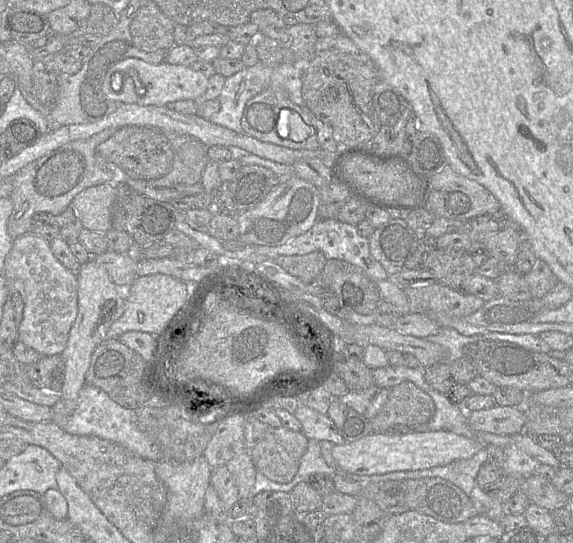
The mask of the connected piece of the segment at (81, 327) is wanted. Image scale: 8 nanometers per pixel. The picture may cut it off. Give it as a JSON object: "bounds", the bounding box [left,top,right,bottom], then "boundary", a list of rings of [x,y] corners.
{"bounds":[61,260,123,401],"boundary":[[[90,260],[77,274],[78,280],[78,311],[71,327],[66,347],[61,354],[65,363],[64,383],[61,398],[77,401],[81,389],[86,384],[86,373],[89,369],[91,356],[96,346],[105,338],[104,318],[106,313],[116,313],[116,297],[120,297],[123,289],[118,287],[110,278],[106,268],[95,260]]]}

